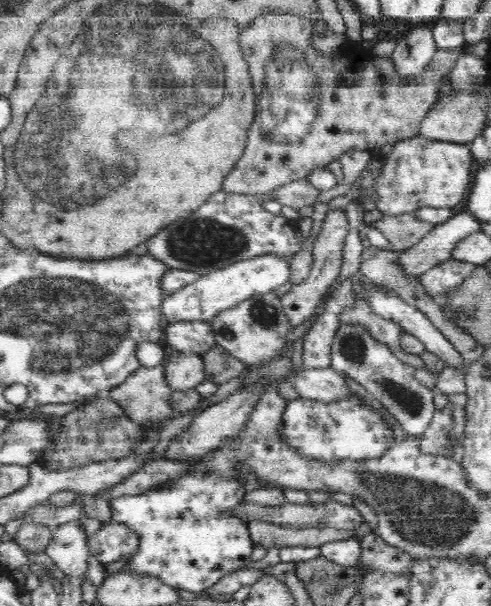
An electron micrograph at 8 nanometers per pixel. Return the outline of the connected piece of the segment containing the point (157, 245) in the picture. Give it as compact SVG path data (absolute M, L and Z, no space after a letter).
M220 189L194 212L175 220L143 245L148 248L148 255L164 261L172 269L207 275L210 270L220 270L238 260L264 254L290 260L301 251L296 231L296 220L270 213L256 196L230 195Z

